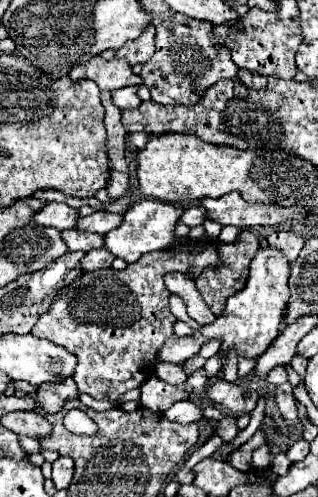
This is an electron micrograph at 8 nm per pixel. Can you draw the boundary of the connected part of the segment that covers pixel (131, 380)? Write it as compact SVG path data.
M187 240L177 248L149 252L125 270L85 272L69 288L59 292L55 304L37 320L31 334L47 338L73 352L79 358L73 380L79 392L97 400L117 402L125 392L139 388L151 374L159 348L173 334L177 318L169 310L169 292L163 276L167 272L189 272L193 280L205 268L219 268L219 240L205 240L205 248L197 240Z

